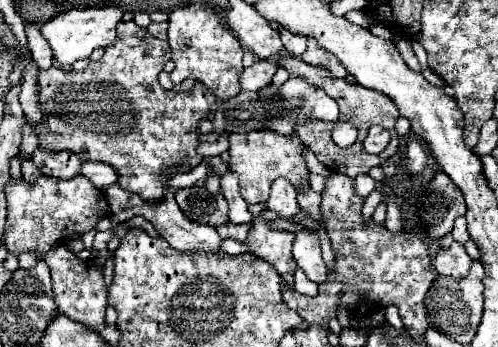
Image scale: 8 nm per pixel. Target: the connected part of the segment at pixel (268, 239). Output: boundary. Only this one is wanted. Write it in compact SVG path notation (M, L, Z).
M256 220L252 226L252 232L246 238L248 252L272 264L276 272L282 276L282 280L288 284L288 288L294 288L292 276L296 272L296 260L292 258L294 238L296 234L272 230L268 226L268 220Z

